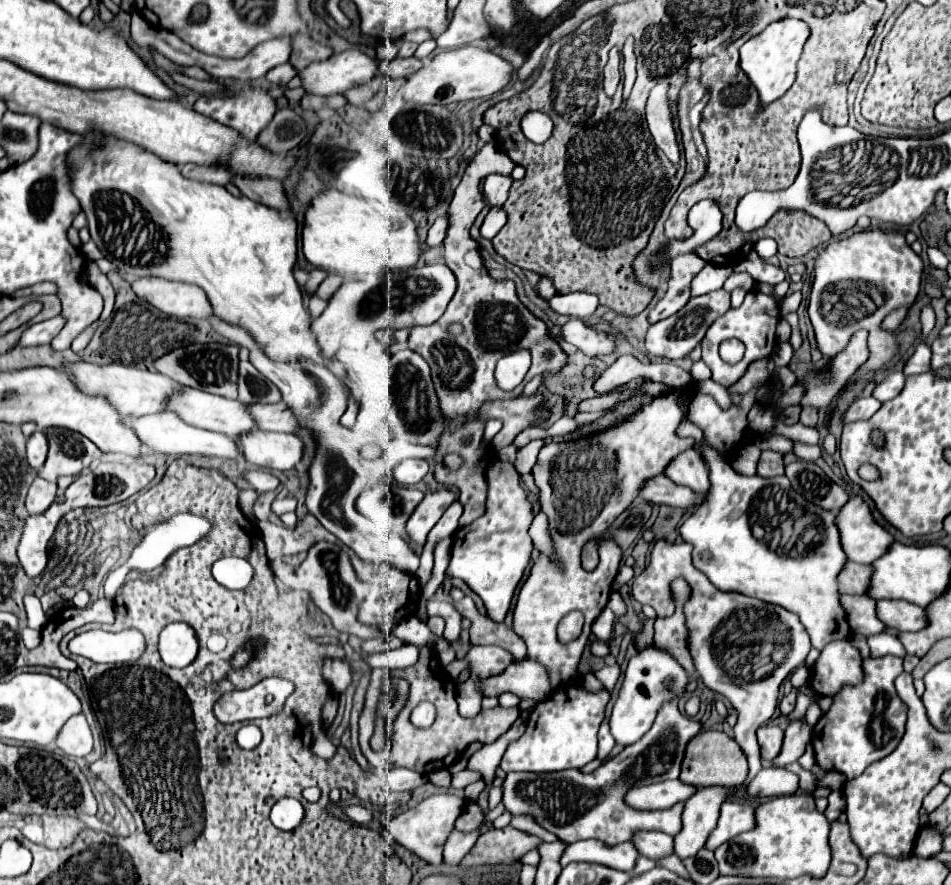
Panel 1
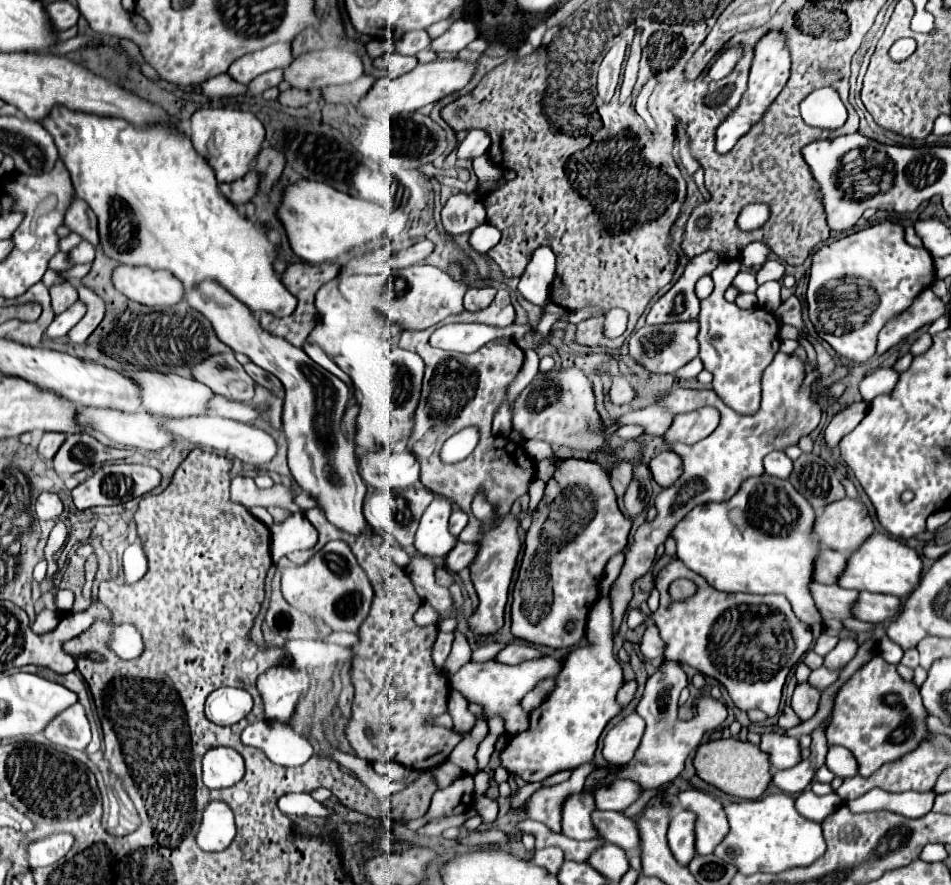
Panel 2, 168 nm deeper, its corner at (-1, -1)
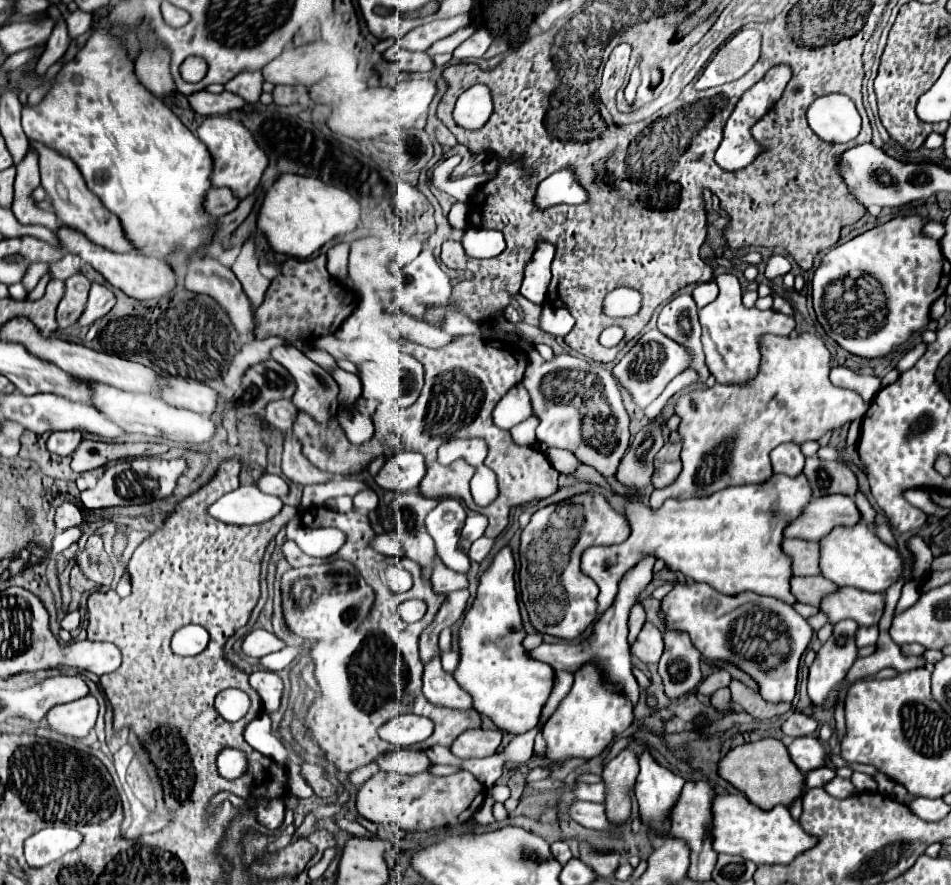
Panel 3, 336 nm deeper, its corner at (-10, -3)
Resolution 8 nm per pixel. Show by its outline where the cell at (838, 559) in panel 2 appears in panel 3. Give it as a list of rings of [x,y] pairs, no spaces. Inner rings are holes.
[[[786,539],[786,553],[792,557],[794,575],[820,575],[820,545],[804,539]]]

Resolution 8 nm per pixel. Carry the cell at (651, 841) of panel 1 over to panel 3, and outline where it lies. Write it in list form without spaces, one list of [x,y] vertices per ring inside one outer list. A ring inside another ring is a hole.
[[[574,801],[570,807],[570,815],[574,821],[578,821],[580,825],[588,827],[588,829],[612,829],[614,823],[608,821],[606,817],[606,809],[600,803],[586,803],[586,801]]]

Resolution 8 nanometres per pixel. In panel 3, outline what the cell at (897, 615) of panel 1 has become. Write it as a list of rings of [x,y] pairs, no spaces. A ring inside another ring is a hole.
[[[844,587],[834,595],[822,599],[822,611],[832,623],[842,619],[854,619],[858,625],[878,625],[884,615],[884,595],[870,591],[854,591],[854,587]]]

